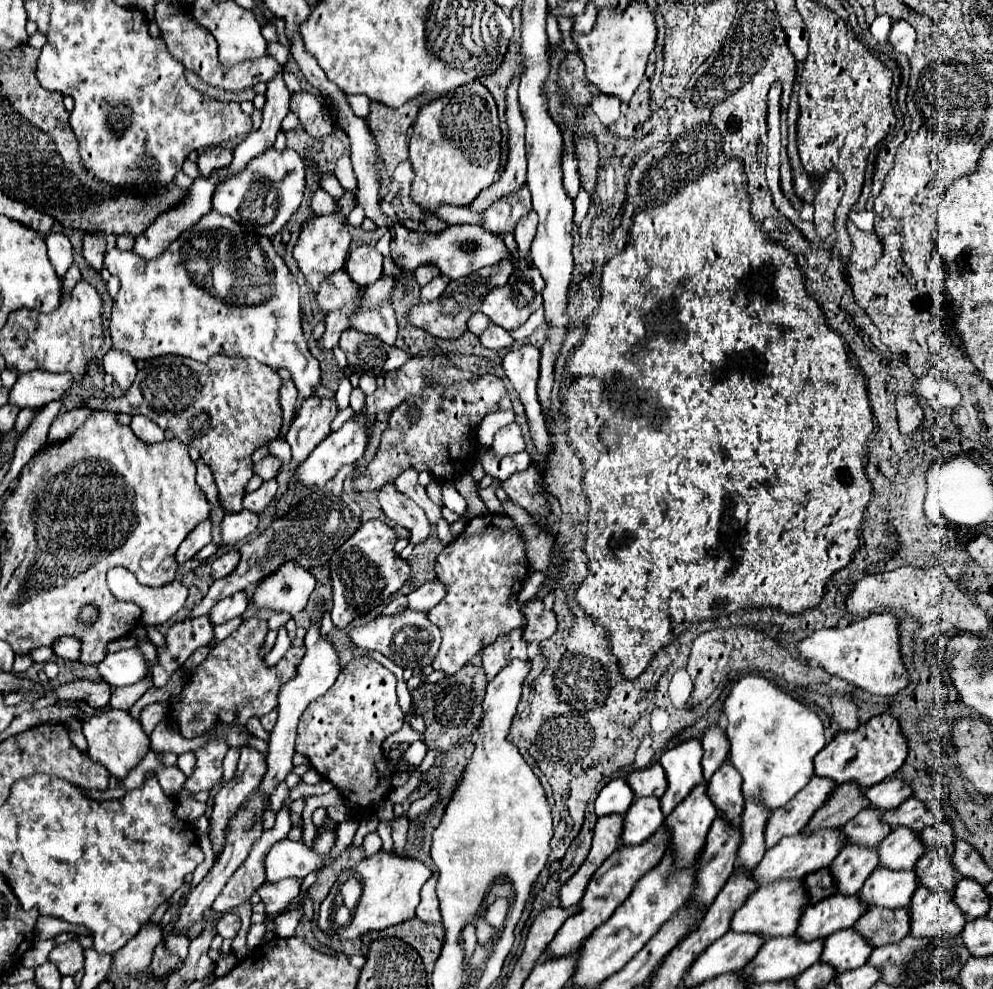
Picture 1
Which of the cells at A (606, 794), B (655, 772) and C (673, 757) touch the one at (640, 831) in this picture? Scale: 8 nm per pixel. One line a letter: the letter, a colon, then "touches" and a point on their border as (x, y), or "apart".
A: touches (628, 807)
B: touches (647, 796)
C: touches (661, 809)

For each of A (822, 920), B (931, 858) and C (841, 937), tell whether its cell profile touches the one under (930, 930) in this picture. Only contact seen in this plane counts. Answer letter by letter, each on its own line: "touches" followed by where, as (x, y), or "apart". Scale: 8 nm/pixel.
A: apart
B: touches (933, 890)
C: apart

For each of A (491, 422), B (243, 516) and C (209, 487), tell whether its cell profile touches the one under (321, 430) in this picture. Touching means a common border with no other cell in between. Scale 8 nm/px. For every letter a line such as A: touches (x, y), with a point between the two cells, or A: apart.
A: apart
B: apart
C: apart

